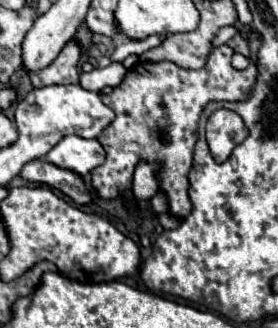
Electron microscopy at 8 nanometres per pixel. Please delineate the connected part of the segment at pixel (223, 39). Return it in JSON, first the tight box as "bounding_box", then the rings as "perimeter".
{"bounding_box":[213,26,241,48],"perimeter":[[[225,26],[225,28],[221,28],[219,30],[219,34],[213,38],[213,48],[217,48],[217,46],[221,46],[221,44],[227,44],[235,34],[239,34],[241,30],[237,30],[235,26]]]}

